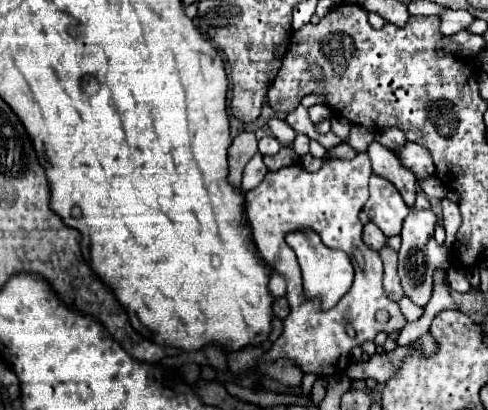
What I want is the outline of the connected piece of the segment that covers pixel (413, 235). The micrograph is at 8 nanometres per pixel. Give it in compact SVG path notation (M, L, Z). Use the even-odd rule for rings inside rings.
M411 209L411 213L403 221L403 231L401 231L401 249L399 249L401 287L405 291L405 297L409 297L419 307L425 307L431 299L435 267L449 267L447 251L439 247L433 239L435 223L437 223L437 217L431 209L423 209L423 211Z

